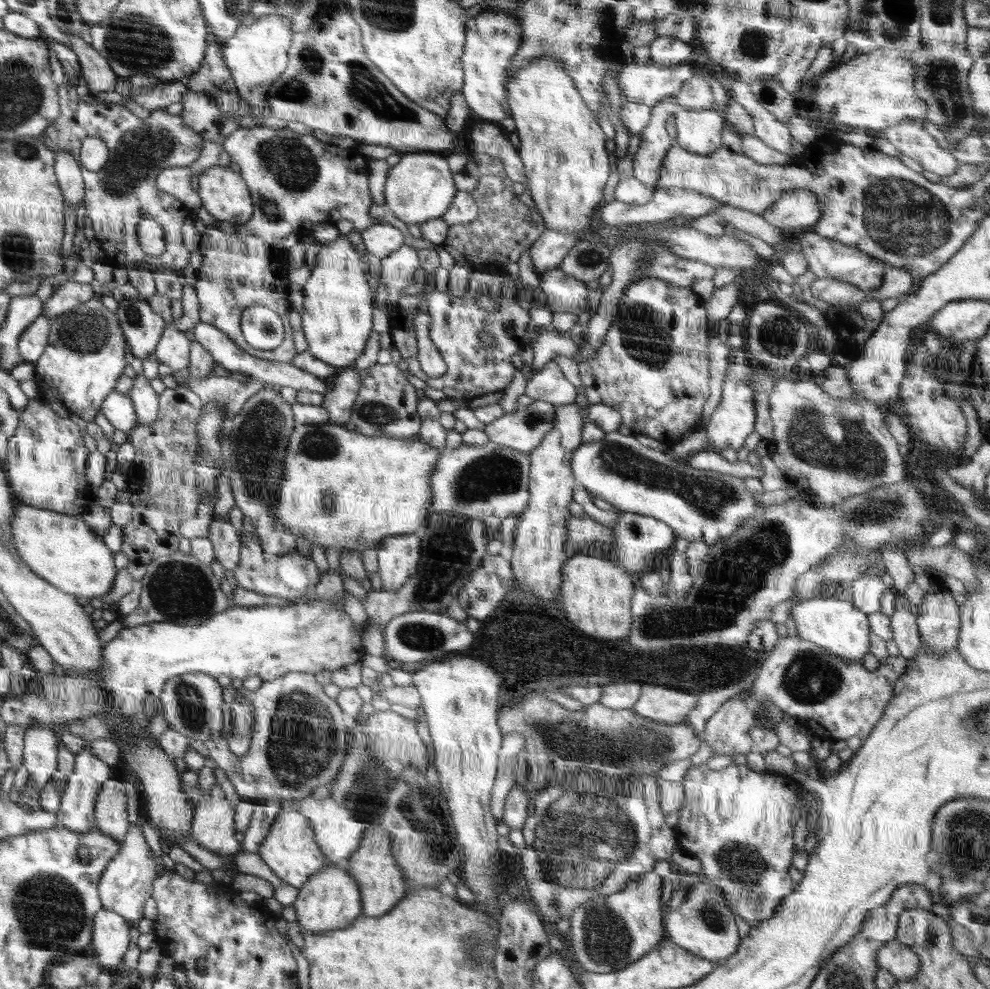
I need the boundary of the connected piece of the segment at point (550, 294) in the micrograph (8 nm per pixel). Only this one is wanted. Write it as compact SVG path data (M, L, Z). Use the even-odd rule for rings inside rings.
M559 268L540 275L540 289L546 293L547 308L555 312L582 313L588 304L588 286L562 272Z

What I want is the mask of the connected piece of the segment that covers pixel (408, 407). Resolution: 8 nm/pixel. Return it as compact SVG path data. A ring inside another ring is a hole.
M376 363L359 373L361 385L351 414L356 430L369 437L387 436L403 439L418 437L423 419L416 411L418 392L406 379L406 371L398 369L394 363Z

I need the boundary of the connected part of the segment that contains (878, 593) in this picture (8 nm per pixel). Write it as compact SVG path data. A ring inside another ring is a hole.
M864 576L848 585L850 600L853 605L866 614L880 611L880 598L887 587L878 577Z

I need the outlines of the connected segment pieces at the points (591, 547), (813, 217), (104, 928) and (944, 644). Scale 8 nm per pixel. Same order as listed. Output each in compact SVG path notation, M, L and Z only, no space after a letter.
M570 514L568 525L566 525L566 535L567 559L580 553L608 557L608 553L612 551L612 529L594 522L591 517L577 518Z
M803 188L783 193L762 213L763 219L772 226L788 231L815 225L821 214L822 209L816 195Z
M102 908L95 914L92 954L102 967L112 968L122 962L122 956L130 945L128 932L128 922L116 911Z
M944 588L940 594L926 593L918 606L917 626L922 642L943 655L957 648L960 634L959 606Z

